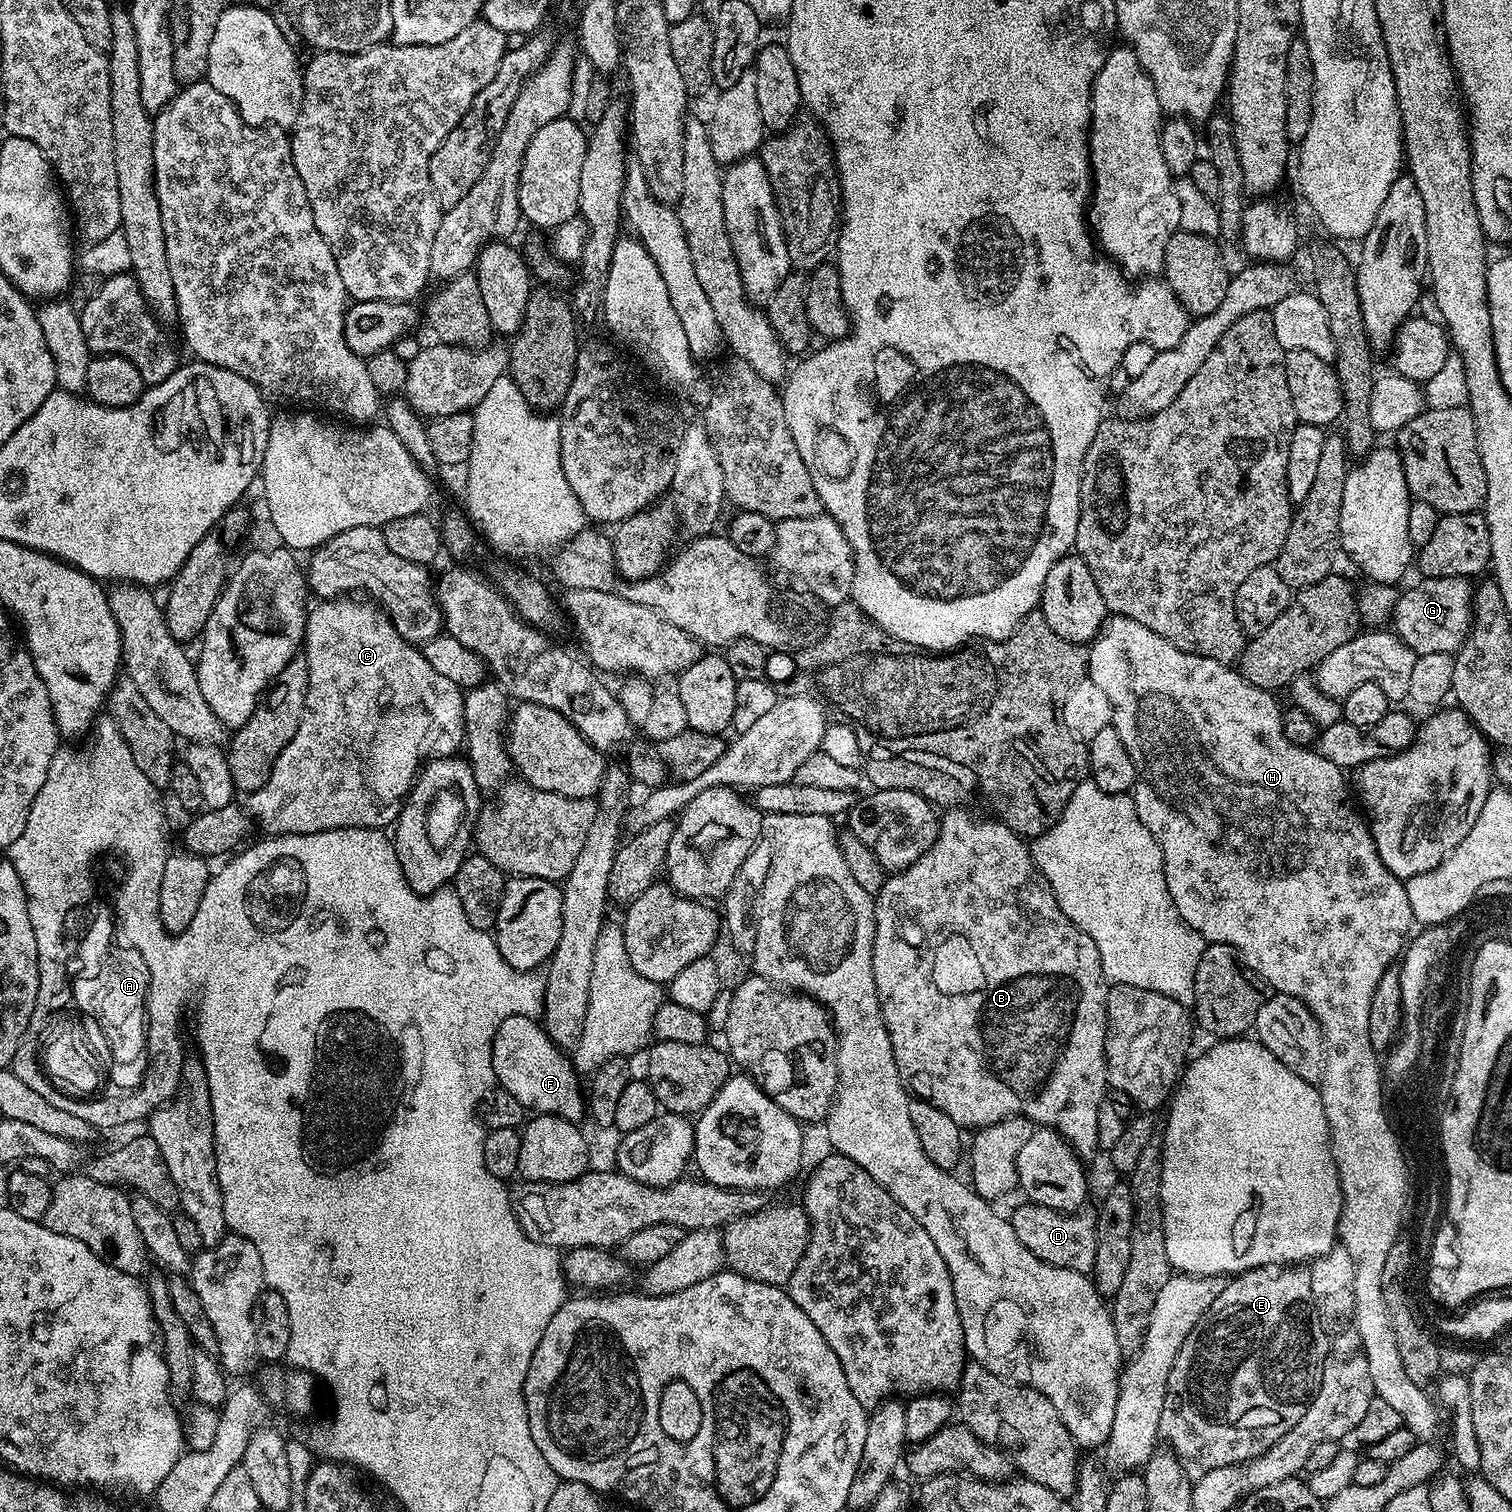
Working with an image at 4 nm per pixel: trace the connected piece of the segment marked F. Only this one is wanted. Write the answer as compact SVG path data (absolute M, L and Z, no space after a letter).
M511 1015L502 1020L492 1039L491 1066L497 1085L529 1111L561 1116L579 1123L586 1116L586 1098L571 1059L553 1043L543 1025L531 1016Z

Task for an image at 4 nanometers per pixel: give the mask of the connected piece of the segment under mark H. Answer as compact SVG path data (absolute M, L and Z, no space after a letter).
M1109 615L1105 619L1104 627L1100 629L1096 639L1087 649L1086 655L1088 658L1087 679L1092 680L1094 686L1099 686L1106 693L1106 698L1110 698L1111 727L1116 728L1118 738L1122 738L1122 746L1126 746L1130 758L1134 758L1136 767L1134 799L1138 818L1142 818L1142 826L1146 826L1146 830L1154 834L1162 850L1166 886L1170 890L1170 898L1178 914L1199 936L1203 936L1205 941L1213 944L1229 944L1231 948L1235 948L1249 972L1259 977L1269 989L1272 987L1273 993L1293 996L1301 1000L1320 1023L1320 1029L1324 1035L1324 1073L1320 1076L1318 1087L1322 1106L1326 1110L1328 1125L1332 1130L1332 1156L1335 1158L1344 1195L1338 1240L1349 1252L1354 1264L1354 1332L1360 1335L1360 1344L1364 1347L1361 1348L1362 1354L1368 1359L1370 1381L1373 1382L1375 1395L1380 1396L1382 1402L1387 1402L1396 1411L1403 1427L1409 1428L1417 1441L1431 1441L1433 1439L1431 1436L1440 1428L1440 1416L1436 1413L1437 1405L1434 1400L1434 1405L1432 1405L1431 1398L1424 1393L1427 1391L1421 1385L1412 1382L1406 1374L1406 1366L1402 1364L1402 1353L1398 1350L1398 1338L1394 1336L1390 1302L1383 1297L1387 1255L1395 1249L1398 1237L1401 1235L1400 1210L1404 1200L1405 1174L1400 1152L1397 1151L1393 1136L1388 1130L1384 1116L1381 1115L1376 1064L1373 1063L1372 1051L1367 1039L1367 1021L1374 990L1377 989L1383 972L1397 963L1406 944L1404 935L1414 928L1410 898L1406 898L1404 889L1405 881L1399 880L1394 874L1390 874L1390 870L1386 870L1386 862L1382 862L1378 854L1371 828L1368 827L1365 817L1361 813L1360 816L1356 813L1357 805L1354 803L1349 781L1348 784L1344 781L1345 773L1342 769L1334 766L1334 762L1326 762L1326 758L1322 758L1319 752L1312 748L1294 746L1294 742L1286 738L1286 734L1280 729L1282 708L1276 705L1277 697L1273 693L1246 682L1246 678L1240 675L1235 667L1218 662L1214 658L1178 650L1170 642L1166 642L1166 638L1154 634L1154 630L1146 630L1142 622L1134 622L1125 616Z

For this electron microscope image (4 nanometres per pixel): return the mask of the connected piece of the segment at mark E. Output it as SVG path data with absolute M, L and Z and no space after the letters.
M1296 1266L1291 1270L1273 1270L1272 1268L1255 1268L1249 1272L1241 1272L1229 1279L1224 1285L1222 1294L1214 1298L1210 1310L1194 1326L1194 1330L1186 1338L1178 1358L1174 1362L1174 1370L1170 1370L1170 1382L1166 1390L1166 1402L1162 1402L1162 1418L1160 1434L1163 1443L1171 1448L1184 1465L1189 1477L1195 1478L1203 1472L1214 1470L1218 1466L1245 1464L1262 1453L1268 1452L1282 1434L1286 1434L1306 1414L1309 1402L1316 1395L1320 1381L1324 1375L1324 1360L1330 1355L1330 1338L1319 1325L1315 1312L1314 1298L1311 1294L1311 1274L1304 1266Z

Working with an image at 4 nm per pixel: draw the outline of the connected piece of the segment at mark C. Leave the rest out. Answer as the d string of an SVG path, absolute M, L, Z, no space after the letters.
M337 598L335 600L320 600L317 608L309 611L308 620L304 623L304 643L302 655L306 658L310 670L310 682L306 694L306 706L300 719L298 730L294 738L278 754L274 766L270 770L270 778L256 792L247 793L246 811L258 825L261 833L269 837L274 836L315 836L317 834L332 834L338 828L378 828L387 829L395 825L397 813L392 812L364 812L364 804L377 800L380 804L392 804L403 801L416 777L420 775L425 763L438 756L455 756L461 751L465 743L464 738L464 692L450 678L438 674L430 662L426 662L423 651L417 645L408 643L406 638L398 634L383 607L372 604L359 604L356 598Z

